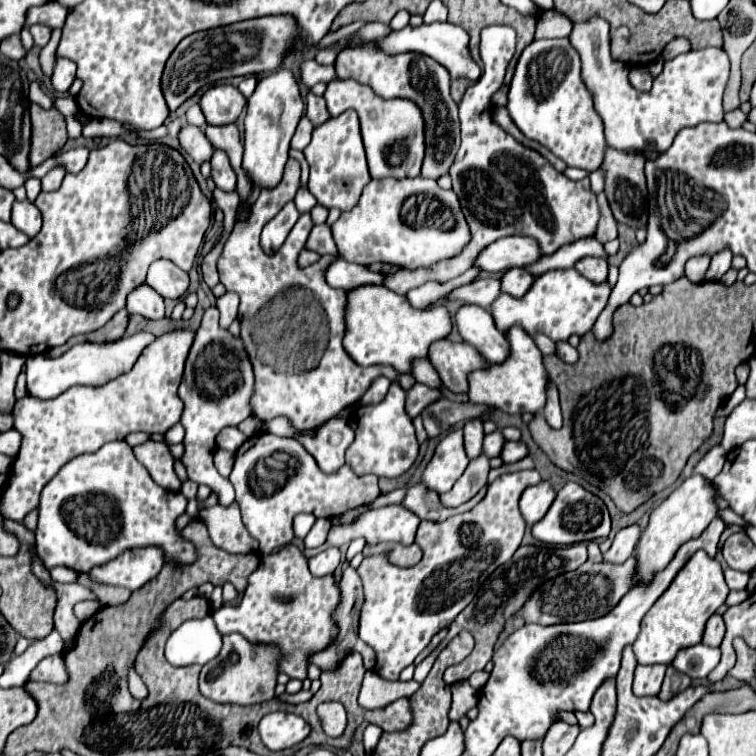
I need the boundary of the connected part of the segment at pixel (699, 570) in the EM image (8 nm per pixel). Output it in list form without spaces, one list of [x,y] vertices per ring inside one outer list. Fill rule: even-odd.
[[[696,551],[690,561],[678,571],[670,587],[658,597],[658,601],[644,615],[638,639],[634,641],[634,653],[640,665],[672,663],[682,647],[690,647],[702,641],[704,625],[710,615],[724,603],[728,595],[728,585],[724,581],[722,567],[716,559],[708,557],[706,551]]]

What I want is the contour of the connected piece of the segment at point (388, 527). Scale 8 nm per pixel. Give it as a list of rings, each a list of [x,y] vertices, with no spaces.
[[[386,505],[386,507],[380,507],[380,509],[374,509],[374,511],[366,511],[364,515],[358,517],[356,523],[352,525],[334,525],[328,533],[328,539],[316,547],[316,549],[304,549],[304,555],[306,557],[314,557],[318,555],[322,549],[328,549],[328,547],[342,547],[346,543],[350,543],[352,539],[356,537],[364,537],[368,543],[378,543],[378,541],[396,541],[396,543],[402,543],[402,545],[410,545],[414,543],[414,533],[420,525],[420,519],[410,513],[406,507],[402,505]]]

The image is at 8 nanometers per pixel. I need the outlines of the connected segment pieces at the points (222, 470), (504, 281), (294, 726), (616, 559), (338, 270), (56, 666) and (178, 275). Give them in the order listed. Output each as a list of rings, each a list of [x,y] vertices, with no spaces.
[[[216,449],[216,453],[214,453],[214,465],[216,465],[216,469],[218,469],[218,473],[220,473],[222,477],[228,477],[228,475],[230,475],[232,463],[234,463],[234,453]]]
[[[512,267],[500,277],[500,291],[510,293],[514,297],[522,297],[526,293],[526,289],[530,289],[532,281],[534,281],[534,277],[526,269]]]
[[[272,713],[264,715],[258,725],[262,743],[272,751],[282,751],[286,747],[292,747],[300,741],[304,741],[310,735],[310,723],[306,723],[298,715],[288,713]]]
[[[630,525],[630,527],[620,529],[620,531],[616,533],[610,549],[608,549],[606,553],[602,553],[604,561],[606,561],[606,563],[622,563],[622,561],[626,561],[626,559],[632,555],[632,551],[634,551],[634,547],[636,547],[636,543],[638,543],[640,533],[642,533],[642,531],[640,531],[638,525]]]
[[[336,257],[326,267],[324,277],[330,287],[338,287],[338,289],[354,289],[354,285],[366,285],[366,283],[382,285],[382,281],[384,281],[384,277],[380,273],[372,273],[370,269],[366,269],[358,263],[348,263],[342,257]]]
[[[62,655],[42,659],[36,669],[30,673],[28,681],[48,681],[48,683],[62,683],[66,681],[66,667]]]
[[[160,259],[150,265],[146,283],[156,289],[164,299],[180,299],[186,293],[190,279],[188,273],[178,269],[172,261]]]

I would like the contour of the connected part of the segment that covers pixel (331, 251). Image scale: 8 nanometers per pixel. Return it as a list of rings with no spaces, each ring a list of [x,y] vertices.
[[[326,223],[312,227],[312,233],[310,233],[308,241],[306,241],[306,247],[316,251],[318,255],[338,255],[336,243],[332,239],[332,231],[330,231],[330,227]]]

